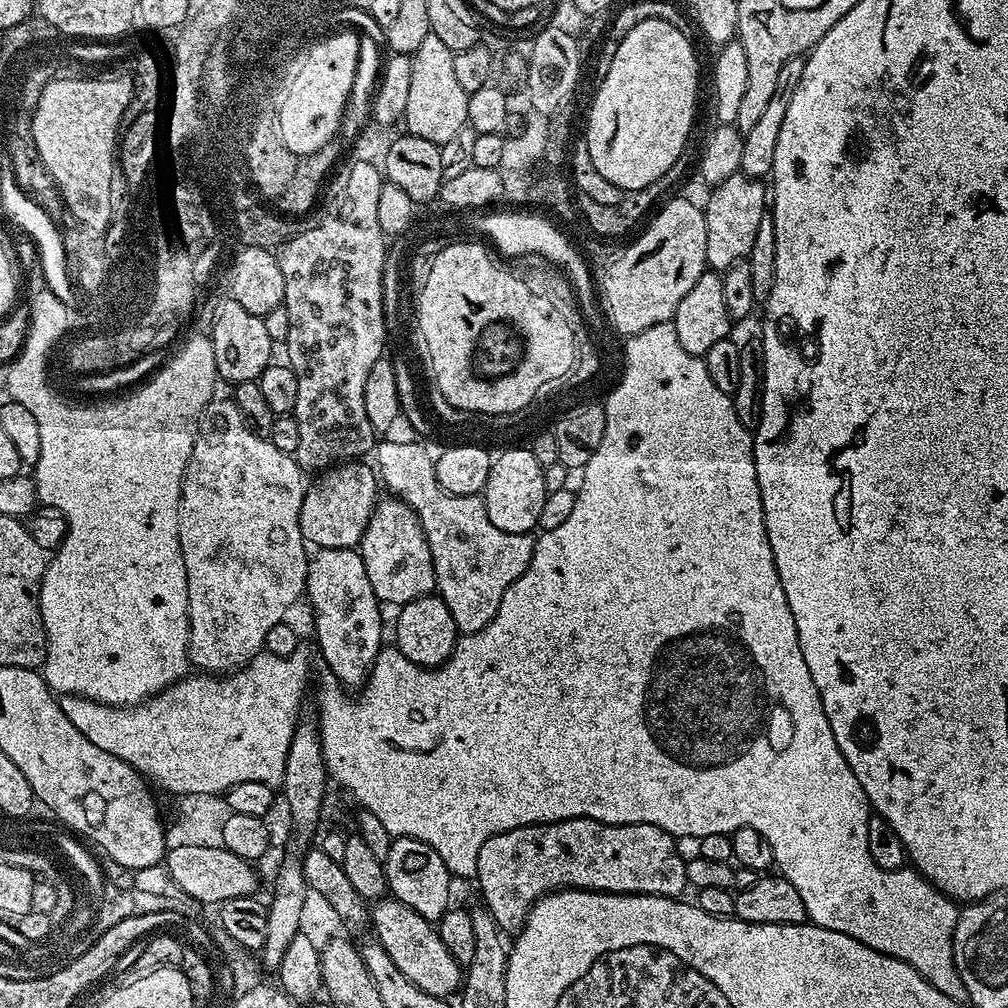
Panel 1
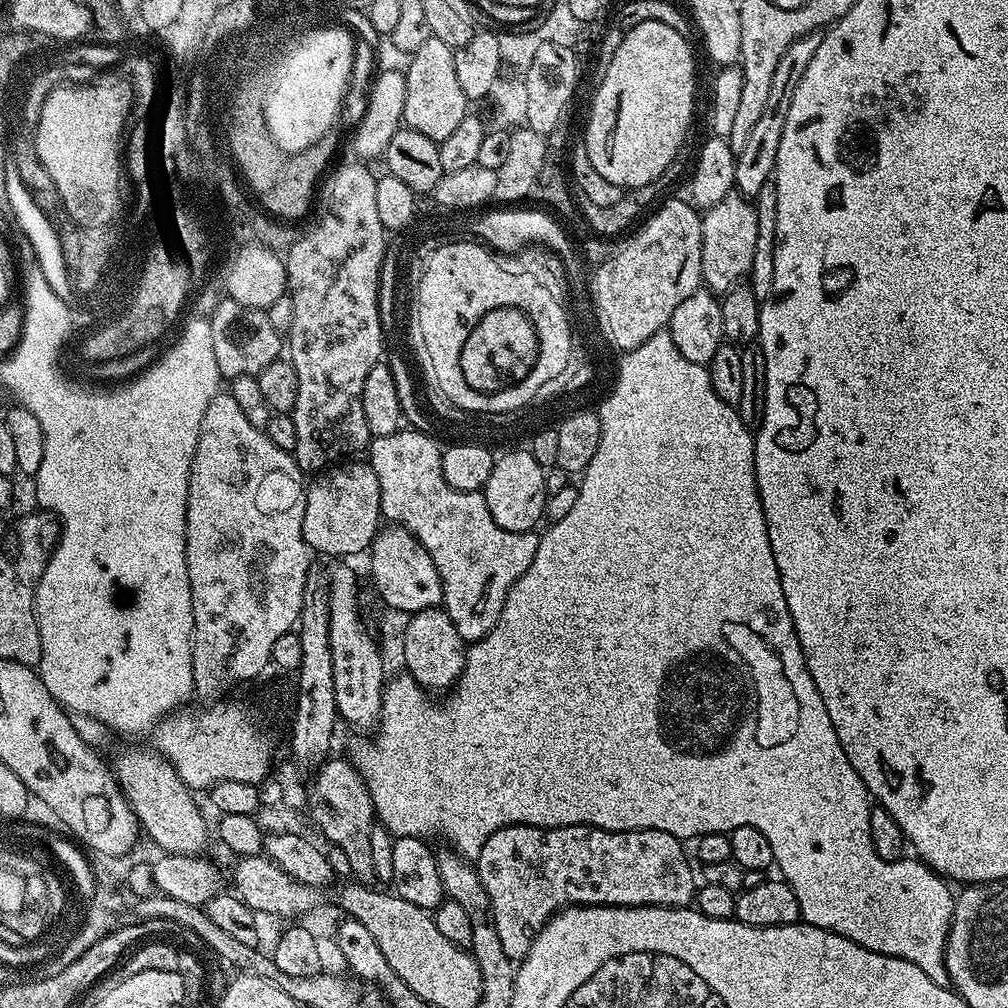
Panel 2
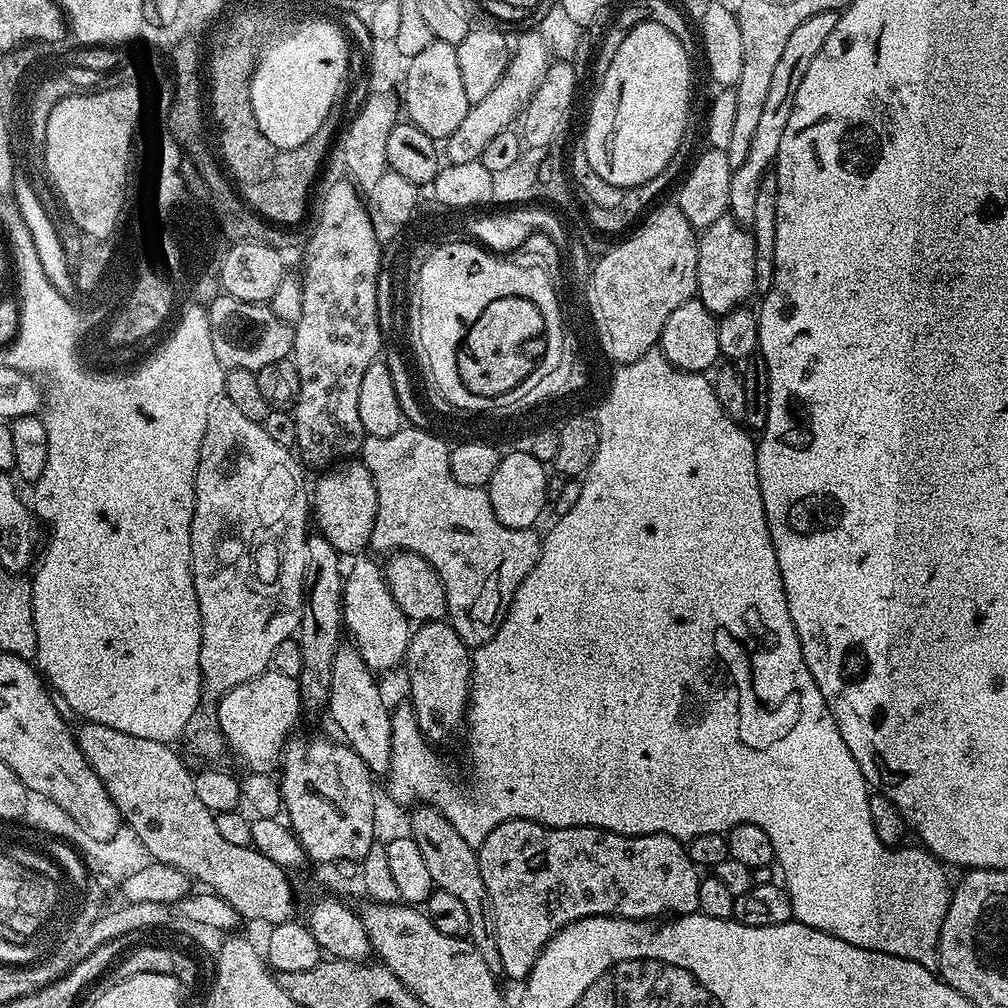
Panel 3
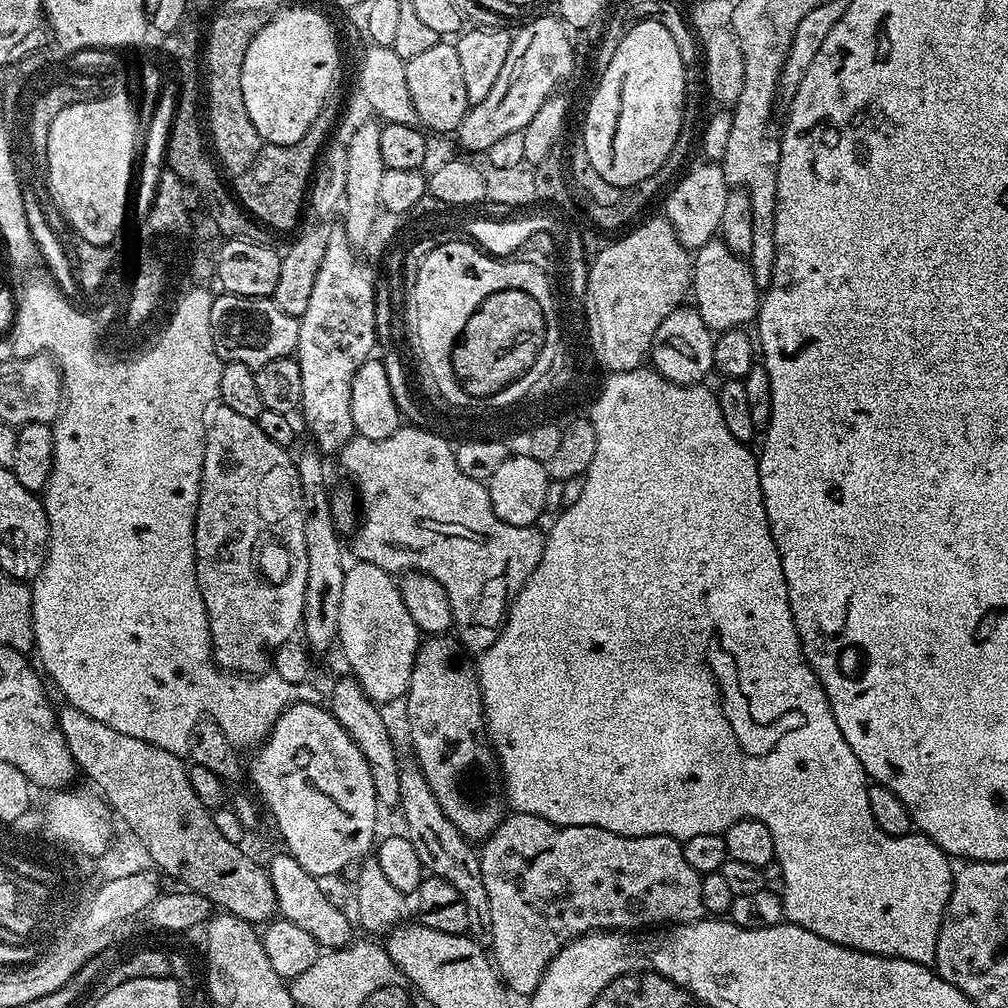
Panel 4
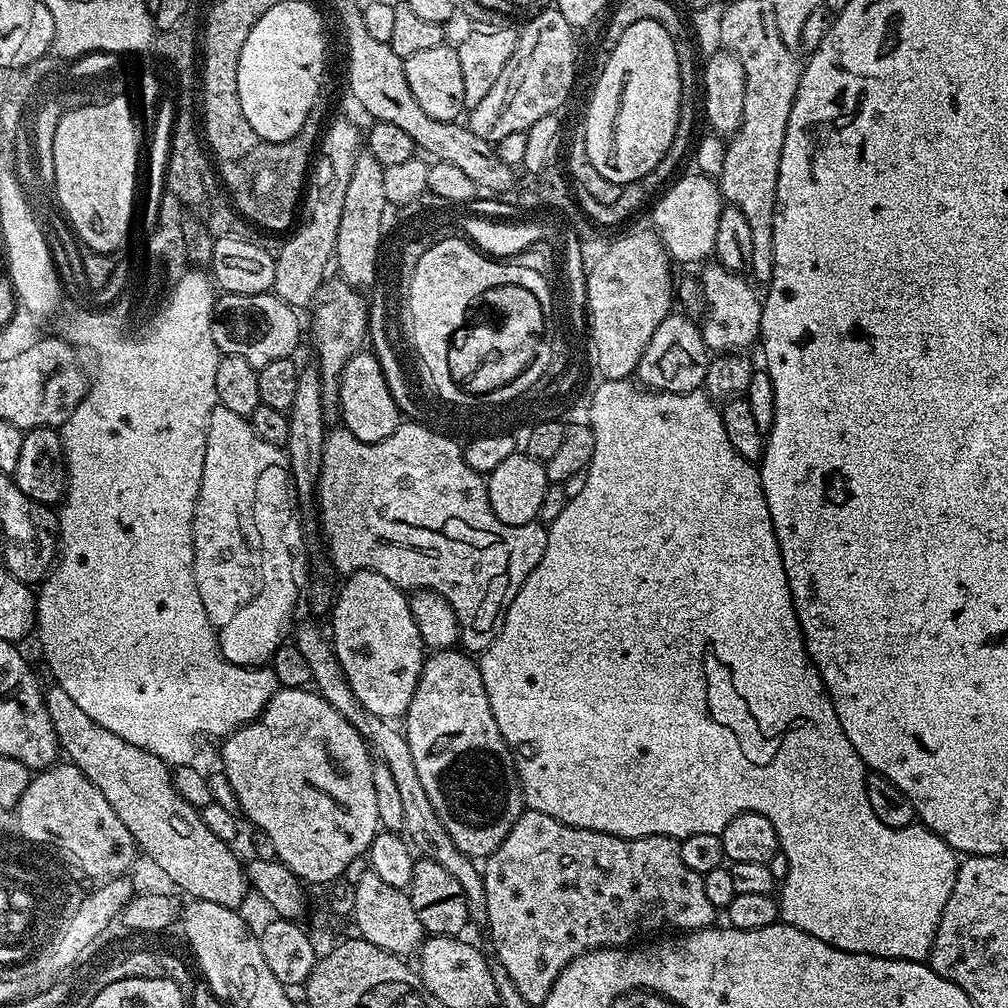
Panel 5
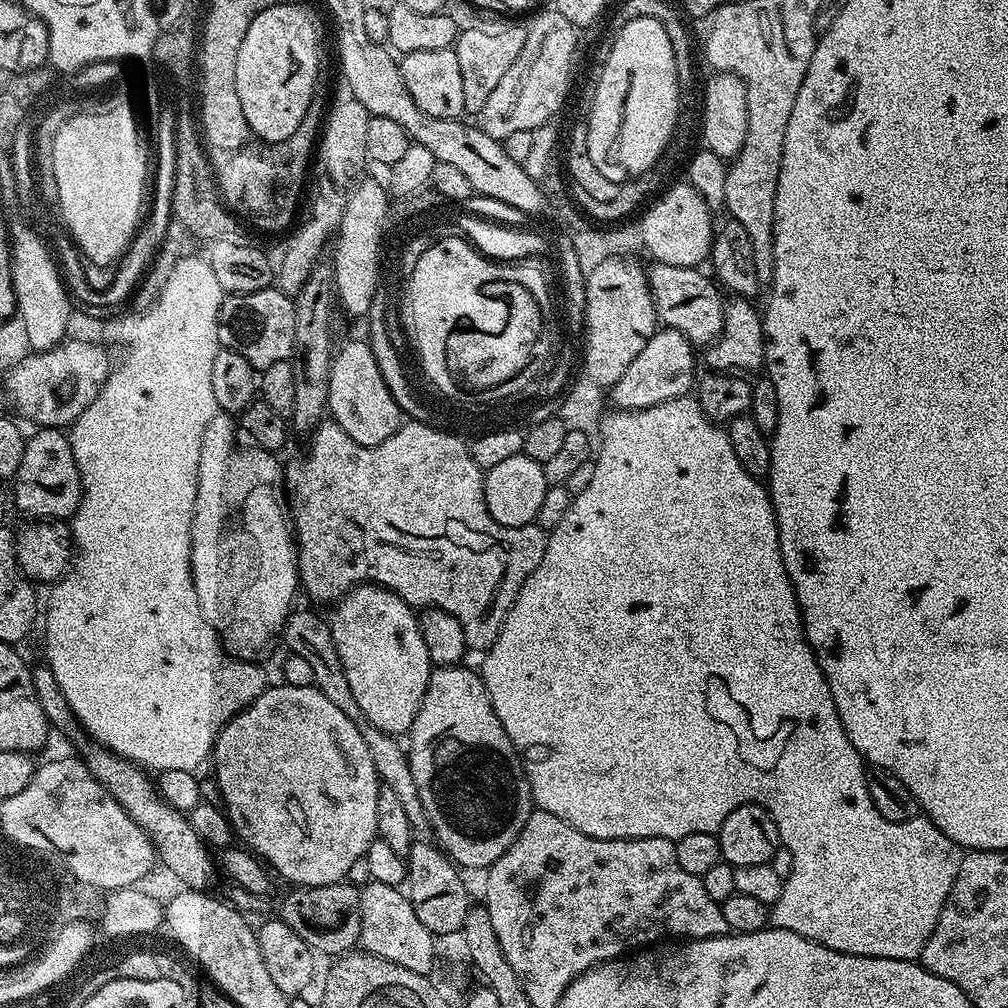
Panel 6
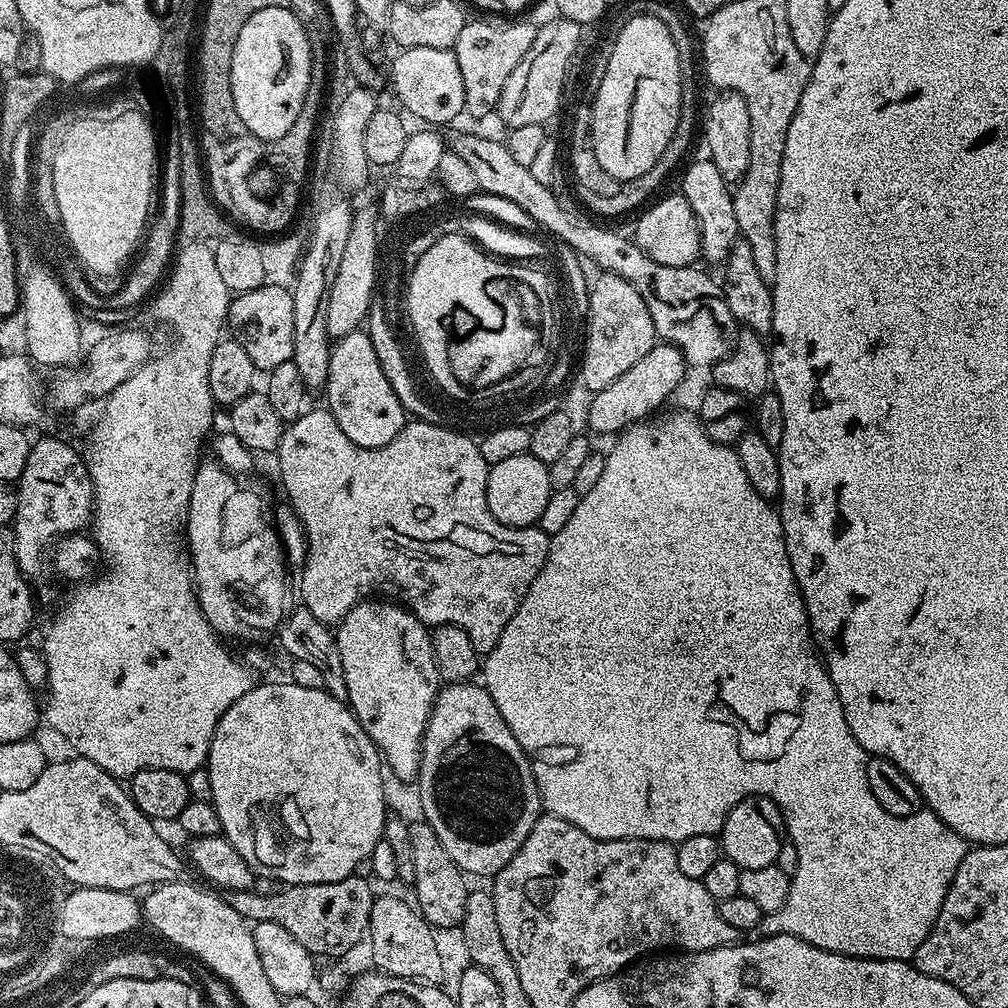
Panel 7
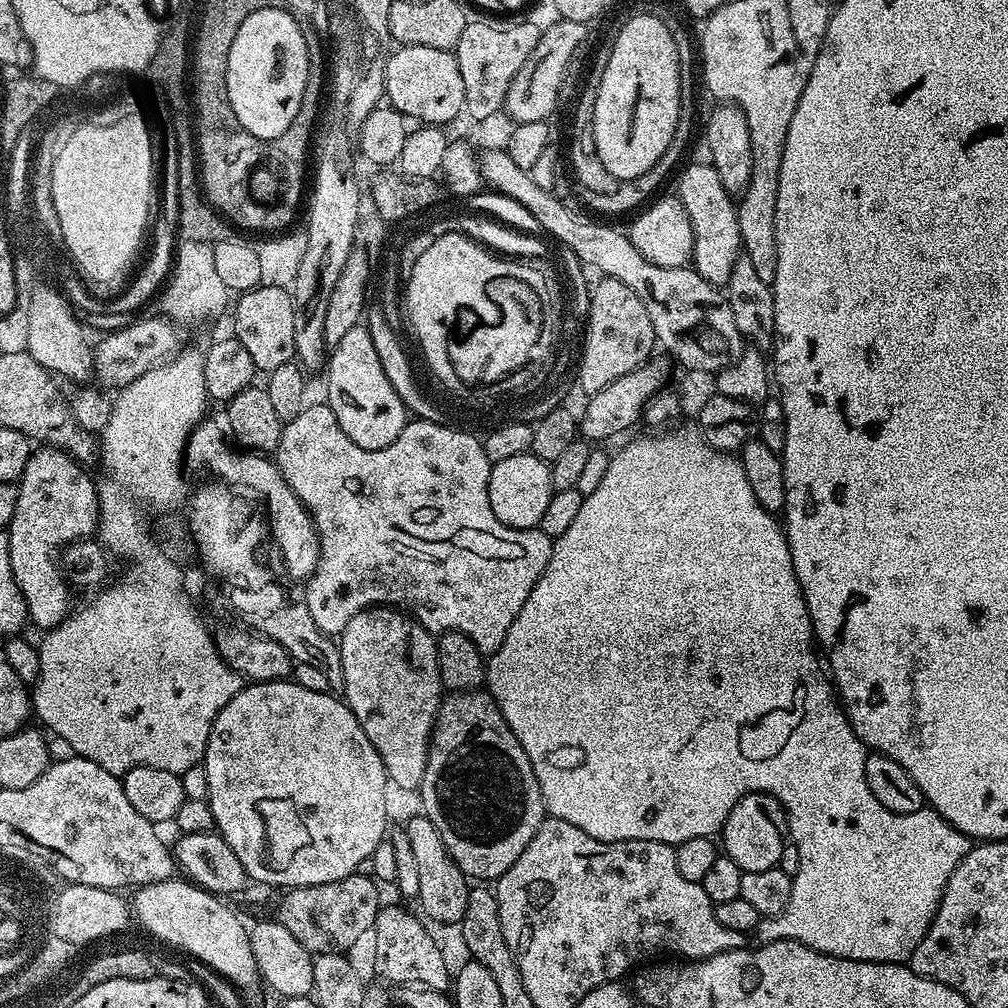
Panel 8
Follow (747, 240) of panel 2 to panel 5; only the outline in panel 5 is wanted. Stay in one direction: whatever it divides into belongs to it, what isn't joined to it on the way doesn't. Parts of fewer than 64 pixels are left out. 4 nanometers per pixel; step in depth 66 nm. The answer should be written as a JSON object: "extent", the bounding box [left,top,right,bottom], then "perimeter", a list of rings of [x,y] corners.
{"extent":[698,262,764,354],"perimeter":[[[712,262],[707,265],[701,276],[698,276],[702,304],[708,307],[708,313],[702,319],[704,341],[712,354],[740,354],[752,343],[760,340],[760,323],[764,305],[761,297],[744,281],[745,277],[738,272],[731,272],[721,264]]]}

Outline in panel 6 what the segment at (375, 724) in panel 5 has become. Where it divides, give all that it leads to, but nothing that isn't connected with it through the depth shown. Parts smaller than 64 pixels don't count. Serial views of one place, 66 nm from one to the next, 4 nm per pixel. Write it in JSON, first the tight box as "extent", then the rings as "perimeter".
{"extent":[282,610,429,829],"perimeter":[[[296,610],[289,615],[282,629],[282,640],[283,636],[285,642],[288,643],[287,651],[306,658],[307,664],[314,669],[315,687],[319,688],[322,694],[326,694],[326,698],[330,698],[330,702],[334,702],[334,706],[338,706],[338,710],[342,710],[342,714],[346,714],[346,718],[350,718],[356,723],[366,742],[366,750],[370,750],[370,758],[374,758],[374,766],[383,787],[394,790],[394,794],[398,794],[398,798],[406,810],[406,818],[410,818],[413,829],[427,829],[429,827],[428,815],[424,812],[423,802],[418,798],[418,786],[414,782],[414,774],[410,770],[405,745],[401,741],[399,744],[396,741],[399,739],[393,733],[378,730],[378,726],[374,726],[364,717],[358,702],[354,702],[350,682],[346,682],[346,674],[342,670],[342,662],[338,658],[338,650],[332,641],[331,623],[325,617],[323,620],[322,617],[315,616],[312,612]]]}

